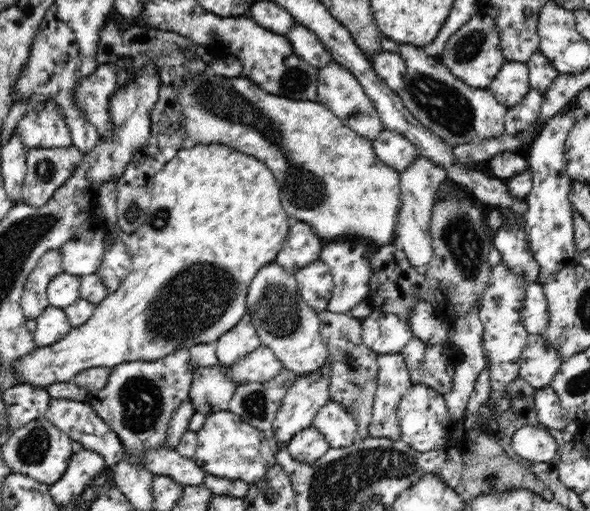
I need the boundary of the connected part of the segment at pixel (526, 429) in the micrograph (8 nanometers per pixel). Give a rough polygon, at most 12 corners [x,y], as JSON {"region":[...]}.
{"region":[[522,426],[511,440],[526,462],[548,462],[558,437],[536,426]]}

